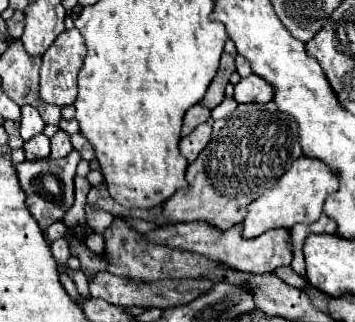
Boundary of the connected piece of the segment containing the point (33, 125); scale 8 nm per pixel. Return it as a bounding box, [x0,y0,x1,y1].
[20,105,44,141]

